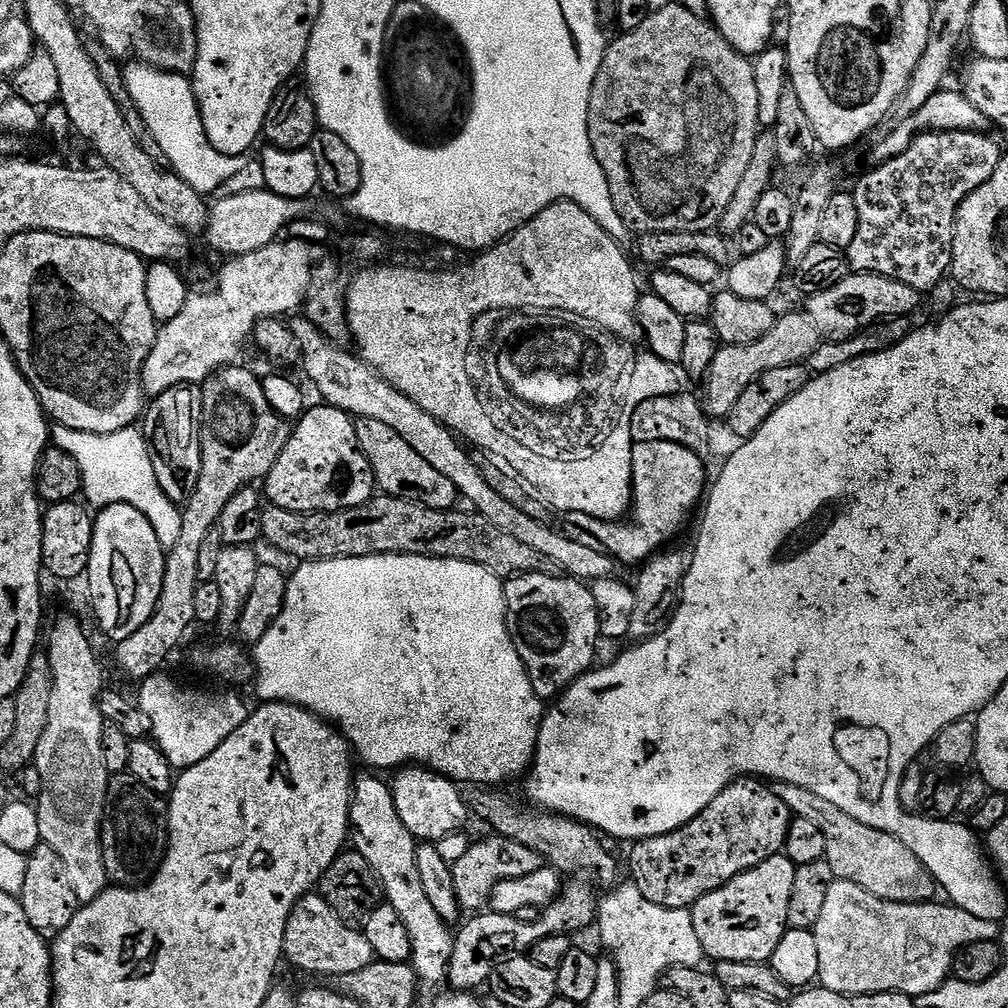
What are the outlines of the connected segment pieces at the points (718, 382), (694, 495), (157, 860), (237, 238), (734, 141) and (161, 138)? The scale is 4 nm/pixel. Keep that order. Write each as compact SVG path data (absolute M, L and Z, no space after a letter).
M800 310L800 312L788 312L785 316L784 313L777 315L775 326L768 333L762 334L758 342L721 346L718 354L714 354L714 362L710 362L710 370L702 381L702 387L704 387L702 403L705 413L712 418L728 417L730 410L734 410L738 398L745 392L746 386L754 382L754 378L762 378L766 370L778 370L778 366L805 363L810 358L810 354L818 350L820 343L822 343L822 337L818 326L814 326L807 311Z
M642 442L633 443L632 446L632 490L634 493L634 513L636 521L633 524L624 524L620 520L603 520L594 518L590 514L581 512L564 512L564 525L562 531L571 540L577 540L583 544L599 546L612 557L613 561L624 564L636 564L640 566L657 552L667 549L668 544L688 524L692 511L701 507L706 496L706 489L710 484L708 472L704 469L705 457L701 453L690 450L681 444L674 442Z
M127 771L115 773L108 781L100 841L106 874L113 885L139 888L149 883L168 853L168 800L142 786Z
M267 190L259 191L236 192L233 196L221 195L221 200L216 205L211 205L206 237L208 236L208 244L214 251L229 252L227 255L235 258L245 256L247 252L262 250L268 244L277 243L281 233L293 222L303 220L309 215L307 199L291 200Z
M673 2L656 11L649 11L648 17L638 26L638 30L630 30L617 35L617 40L604 49L602 66L598 66L598 74L594 78L594 86L590 90L588 103L588 133L590 146L594 150L594 158L598 158L598 166L602 166L602 174L606 174L606 182L610 186L610 198L614 198L614 207L628 227L637 233L645 232L710 232L719 225L726 213L726 206L745 177L749 169L750 158L753 157L756 136L762 131L758 118L758 85L754 82L754 63L743 56L722 34L715 24L705 17L686 10L678 2Z
M132 62L132 65L128 64L124 68L124 78L142 121L169 158L171 171L194 186L200 196L208 198L211 197L211 192L219 193L223 184L230 183L247 166L247 155L227 156L210 146L210 138L206 138L206 130L202 126L200 107L192 82L187 75L161 72L150 64Z

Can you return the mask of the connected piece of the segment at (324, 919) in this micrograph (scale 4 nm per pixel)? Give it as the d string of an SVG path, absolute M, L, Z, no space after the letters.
M309 894L300 897L286 922L283 959L287 963L289 960L294 967L301 968L304 972L339 978L370 966L374 957L363 931L342 922L342 918L338 918L336 911L327 904L323 896Z

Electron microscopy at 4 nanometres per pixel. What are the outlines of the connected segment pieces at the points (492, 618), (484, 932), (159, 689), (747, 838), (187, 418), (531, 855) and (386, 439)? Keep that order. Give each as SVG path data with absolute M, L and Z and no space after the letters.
M386 554L385 556L363 556L362 558L338 558L337 560L309 560L299 565L300 569L296 573L291 573L286 590L286 598L282 606L282 614L266 634L254 646L254 689L264 702L275 702L277 704L297 704L299 708L308 708L314 715L321 716L326 721L331 722L335 727L344 733L349 745L354 749L355 755L360 756L373 769L392 768L399 770L405 766L423 766L438 773L441 778L451 780L457 785L464 784L484 784L480 786L500 786L503 780L512 780L515 776L523 777L531 769L532 758L536 754L536 743L540 733L540 724L544 720L546 711L545 701L540 699L538 694L534 694L534 686L526 674L526 669L522 658L516 653L516 647L511 636L508 635L508 607L504 601L505 581L499 576L495 576L488 568L478 566L474 562L462 562L461 560L443 560L433 556L407 556L406 554Z
M572 882L563 889L553 904L541 911L534 922L522 922L517 916L498 914L491 910L481 911L459 925L452 941L452 953L448 959L446 984L457 992L471 993L472 988L484 988L497 964L506 962L515 956L531 953L532 947L560 933L575 934L588 928L598 920L598 896L589 885Z
M165 674L149 676L147 680L139 685L140 700L138 706L146 714L146 718L152 723L150 733L151 739L166 754L166 758L172 763L173 769L183 770L202 762L202 758L210 758L242 722L246 722L250 715L250 708L244 705L244 700L240 696L235 696L235 691L228 690L225 696L215 696L212 692L199 692L196 688L183 688L176 680L171 680Z
M737 778L706 806L690 822L686 822L678 830L667 832L661 836L651 836L645 840L637 840L631 845L632 853L626 860L626 868L632 871L631 883L650 902L667 908L691 909L696 901L726 886L738 874L766 862L766 858L779 856L785 851L787 834L791 828L794 815L787 808L782 798L775 793L772 786L756 778Z
M179 384L147 405L142 417L142 431L148 441L148 453L154 462L158 486L178 505L185 505L198 486L202 474L202 450L198 433L204 415L204 393L199 384Z
M488 834L485 840L469 843L466 854L462 858L451 861L454 874L454 890L458 890L458 902L461 909L468 914L476 914L491 901L494 886L501 880L513 880L534 874L545 867L546 861L542 859L530 846L513 844L504 836Z
M359 418L356 420L356 433L358 434L358 446L362 454L370 462L374 470L376 487L381 493L389 496L397 496L410 502L418 502L422 506L430 506L430 510L442 510L447 512L457 507L456 500L461 499L460 491L446 478L446 474L434 470L430 462L406 443L402 434L397 434L390 426L378 422L374 418Z

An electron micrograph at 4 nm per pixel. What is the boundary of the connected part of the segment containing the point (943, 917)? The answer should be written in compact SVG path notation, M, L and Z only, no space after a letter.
M833 879L815 926L819 983L847 996L897 992L910 997L938 990L952 976L956 953L979 940L996 940L1001 925L974 918L951 902L895 904L874 898L854 882Z

